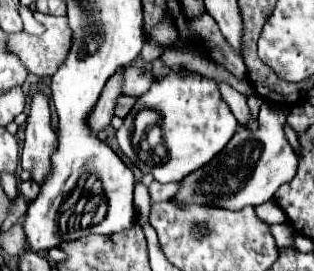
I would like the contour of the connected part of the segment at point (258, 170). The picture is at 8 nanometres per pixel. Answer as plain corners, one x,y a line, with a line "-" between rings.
264,102
258,114
258,130
250,132
238,128
228,146
214,156
206,166
194,170
180,180
180,190
172,198
178,206
200,204
200,206
218,206
226,210
242,210
244,206
258,206
276,194
276,190
294,178
298,156
284,136
284,122
288,110
282,104

